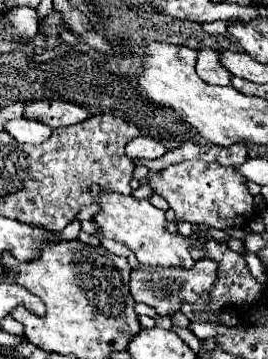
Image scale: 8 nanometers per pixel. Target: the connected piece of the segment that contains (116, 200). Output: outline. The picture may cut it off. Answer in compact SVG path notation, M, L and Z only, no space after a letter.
M90 186L88 192L94 198L94 204L100 206L100 212L92 218L98 224L98 232L104 238L110 238L114 242L120 242L128 246L140 264L152 264L152 266L182 266L182 268L192 268L194 260L188 254L188 244L194 244L196 248L204 248L196 244L198 232L192 236L180 236L180 234L168 234L166 232L166 218L164 212L154 208L150 200L138 200L132 194L124 196L114 190L104 190L102 186Z

